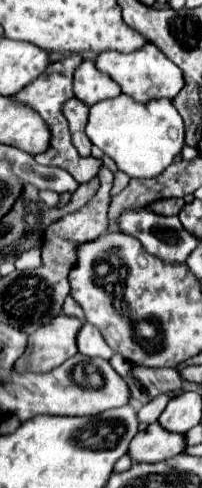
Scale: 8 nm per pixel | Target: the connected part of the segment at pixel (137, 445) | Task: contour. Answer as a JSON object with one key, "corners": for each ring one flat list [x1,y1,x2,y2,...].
{"corners":[[150,423,146,431,140,431,128,449,128,455,140,463,156,463,170,459,172,455,180,455,186,449,184,435,172,435,172,431,164,431,160,423]]}

